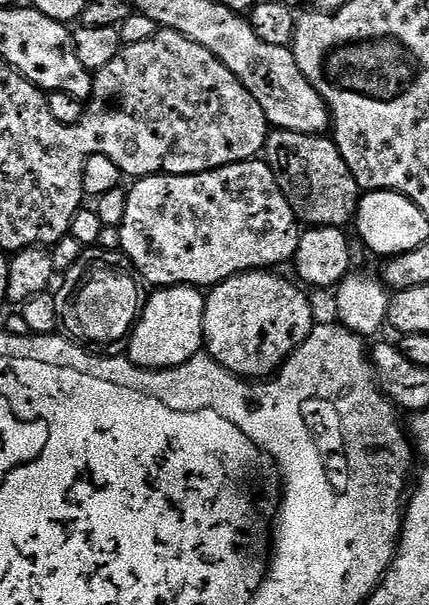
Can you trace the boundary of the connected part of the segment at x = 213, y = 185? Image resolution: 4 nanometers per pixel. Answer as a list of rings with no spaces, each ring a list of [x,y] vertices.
[[[252,160],[222,166],[216,170],[206,170],[204,174],[151,174],[148,178],[140,178],[134,183],[135,187],[127,190],[127,203],[125,204],[125,220],[119,227],[119,250],[124,258],[131,264],[131,269],[148,287],[162,288],[165,286],[194,286],[196,288],[210,288],[218,286],[220,282],[229,280],[238,274],[245,274],[249,270],[267,270],[279,268],[282,262],[290,263],[294,259],[299,247],[301,223],[295,217],[289,200],[281,192],[273,172],[266,161]]]

